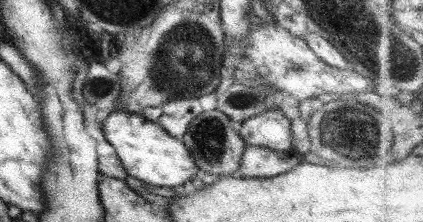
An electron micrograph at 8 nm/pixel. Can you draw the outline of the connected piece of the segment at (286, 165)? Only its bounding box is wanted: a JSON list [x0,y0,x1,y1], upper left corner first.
[236,146,299,178]

